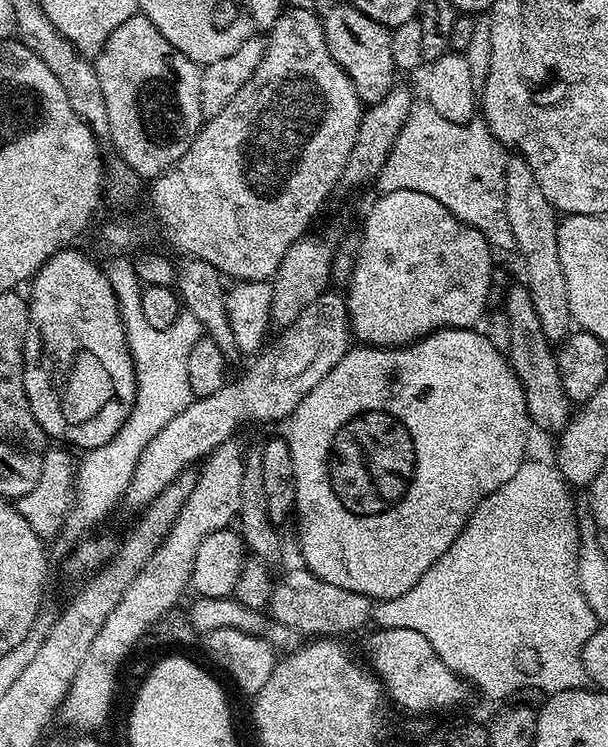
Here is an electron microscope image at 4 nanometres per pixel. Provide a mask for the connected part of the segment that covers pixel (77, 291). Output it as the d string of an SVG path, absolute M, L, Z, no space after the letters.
M69 246L54 253L37 270L30 281L31 288L29 326L24 334L24 389L30 410L45 436L53 441L73 444L68 446L79 450L102 446L122 430L136 401L136 371L112 284L101 265L99 268L76 246Z

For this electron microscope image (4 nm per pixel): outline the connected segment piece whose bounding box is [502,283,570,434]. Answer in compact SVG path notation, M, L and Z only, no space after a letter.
M513 283L509 287L508 293L502 298L502 310L510 322L510 350L506 353L506 359L511 364L513 372L515 372L524 388L528 419L535 427L537 424L538 427L545 428L548 432L559 433L570 419L570 411L568 412L570 401L566 390L562 386L560 367L556 365L556 352L553 345L546 338L546 334L542 334L542 322L538 322L538 310L534 310L532 296L523 283Z

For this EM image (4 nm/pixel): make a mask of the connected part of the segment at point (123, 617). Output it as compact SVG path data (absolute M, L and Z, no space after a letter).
M235 439L227 440L222 446L214 449L203 461L200 466L202 468L199 467L198 470L194 491L190 494L190 498L186 498L186 506L182 506L178 518L174 518L174 526L170 526L168 537L160 543L148 565L138 574L138 578L134 578L134 582L130 582L126 594L122 594L122 598L118 602L118 606L114 606L114 610L110 610L110 618L106 618L106 622L102 622L102 630L98 630L98 638L94 638L94 642L90 642L90 650L86 650L86 658L82 662L82 666L78 666L78 674L62 705L62 720L64 716L65 722L70 727L100 728L107 722L108 711L112 708L112 695L116 692L116 675L120 672L120 663L131 654L132 647L139 640L141 643L147 637L148 633L152 631L153 624L157 624L163 616L169 615L175 609L172 607L179 602L184 588L186 592L189 587L190 577L194 570L194 554L198 554L198 546L202 546L202 538L229 527L239 517L245 449L239 448L236 443Z

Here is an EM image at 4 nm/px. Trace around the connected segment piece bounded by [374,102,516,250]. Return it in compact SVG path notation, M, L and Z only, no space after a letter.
M426 102L417 103L400 128L394 146L388 151L388 160L382 166L380 175L375 177L374 184L380 187L381 193L418 190L418 194L430 194L430 198L438 198L438 202L442 202L442 206L446 206L450 214L478 229L493 249L515 249L514 230L510 230L510 222L506 218L508 156L503 146L492 137L491 131L493 129L483 119L473 118L467 124L455 124L450 122L450 118L442 118L442 114L438 114L438 110L434 110Z

